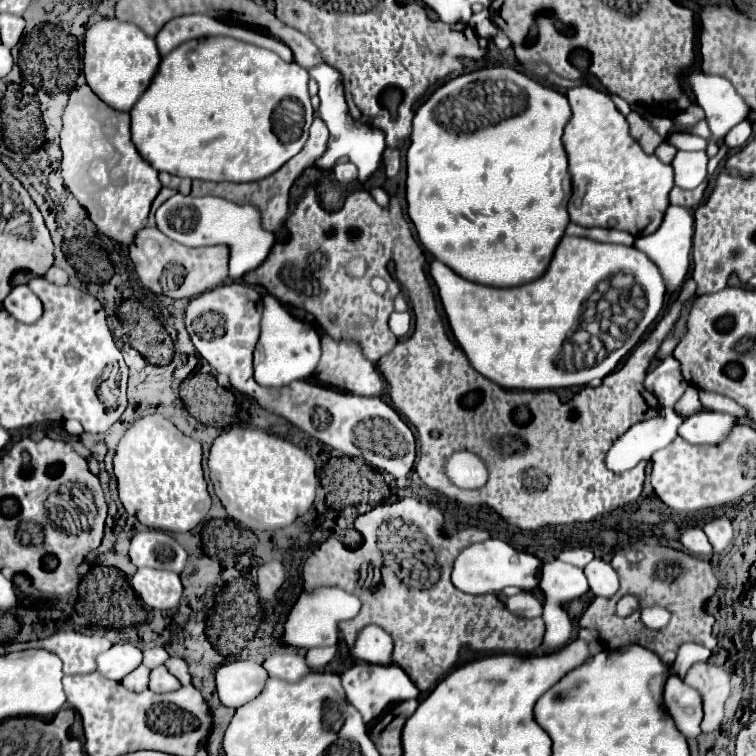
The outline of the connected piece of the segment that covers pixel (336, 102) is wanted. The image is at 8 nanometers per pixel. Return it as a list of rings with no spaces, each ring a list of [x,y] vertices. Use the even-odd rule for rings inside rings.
[[[320,64],[316,68],[310,70],[310,76],[318,82],[318,96],[320,96],[320,106],[316,110],[316,116],[320,116],[322,122],[326,122],[328,130],[330,130],[330,138],[328,138],[328,147],[326,152],[319,158],[315,165],[322,170],[331,170],[341,157],[348,156],[352,164],[356,164],[358,168],[358,182],[366,184],[374,172],[382,166],[382,150],[386,146],[384,142],[384,132],[366,124],[360,124],[358,120],[354,120],[348,112],[348,104],[344,100],[344,90],[342,90],[342,76],[338,70],[334,70],[328,64]]]

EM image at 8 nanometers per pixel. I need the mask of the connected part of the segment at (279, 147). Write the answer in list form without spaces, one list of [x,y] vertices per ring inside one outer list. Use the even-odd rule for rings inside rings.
[[[228,36],[196,38],[180,44],[170,54],[162,56],[158,72],[148,90],[130,110],[132,116],[132,142],[140,156],[156,170],[164,170],[176,176],[200,178],[212,182],[254,182],[274,174],[286,164],[292,154],[298,154],[308,140],[306,128],[294,132],[292,140],[280,140],[272,132],[272,112],[284,98],[302,96],[302,106],[310,116],[308,72],[296,62],[284,62],[270,50],[254,44],[244,44]]]

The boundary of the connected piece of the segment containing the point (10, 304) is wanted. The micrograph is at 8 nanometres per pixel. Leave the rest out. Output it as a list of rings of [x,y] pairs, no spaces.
[[[28,286],[14,288],[4,300],[4,308],[24,324],[34,324],[42,316],[42,302]]]

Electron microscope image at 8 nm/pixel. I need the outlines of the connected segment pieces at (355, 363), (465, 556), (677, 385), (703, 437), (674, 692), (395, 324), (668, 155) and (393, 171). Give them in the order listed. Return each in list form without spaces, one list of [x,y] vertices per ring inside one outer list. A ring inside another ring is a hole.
[[[322,334],[320,342],[322,342],[322,356],[320,356],[320,362],[318,362],[318,368],[316,368],[316,374],[314,374],[320,384],[334,386],[334,388],[340,388],[340,390],[352,392],[352,394],[362,394],[362,396],[380,394],[382,376],[380,376],[376,364],[372,364],[364,358],[358,342],[334,340],[328,334]]]
[[[484,540],[464,548],[452,570],[452,584],[466,594],[498,594],[504,586],[518,586],[520,590],[536,590],[540,582],[540,560],[532,554],[518,552],[502,540]]]
[[[672,356],[656,366],[656,370],[648,372],[644,380],[644,388],[650,390],[664,408],[674,406],[674,402],[682,396],[682,390],[686,390],[688,386],[680,372],[680,364]]]
[[[704,410],[684,418],[684,422],[678,426],[678,436],[690,444],[720,444],[734,424],[736,418],[730,414]]]
[[[670,676],[666,682],[664,706],[676,722],[676,728],[686,738],[696,738],[700,734],[702,698],[696,690],[688,688],[678,676]]]
[[[393,312],[390,315],[390,330],[399,339],[405,336],[411,327],[411,314],[405,312]]]
[[[662,142],[662,144],[656,148],[656,156],[658,156],[662,162],[670,164],[670,162],[674,160],[674,156],[676,156],[676,148],[670,146],[670,144],[666,144],[666,142]]]
[[[386,147],[383,157],[391,157],[383,159],[383,169],[387,177],[395,177],[401,168],[400,152],[397,149]]]

